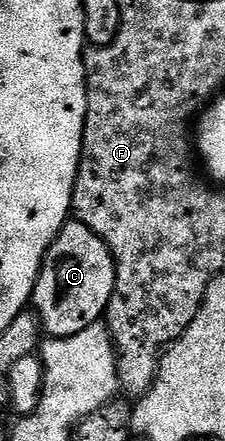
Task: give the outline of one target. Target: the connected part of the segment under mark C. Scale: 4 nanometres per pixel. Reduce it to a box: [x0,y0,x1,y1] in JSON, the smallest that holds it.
[31,221,117,338]

